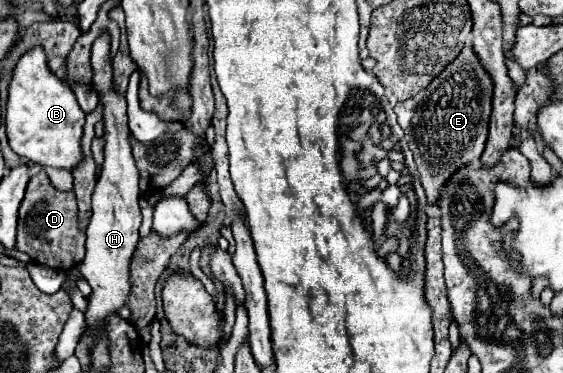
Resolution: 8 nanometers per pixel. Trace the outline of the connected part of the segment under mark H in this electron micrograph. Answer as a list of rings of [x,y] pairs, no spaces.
[[[108,32],[100,34],[92,44],[90,54],[92,66],[92,86],[104,106],[104,164],[100,178],[96,182],[96,190],[92,194],[92,218],[88,226],[86,240],[86,258],[78,264],[78,270],[92,286],[92,296],[88,298],[90,306],[86,310],[88,328],[96,328],[104,322],[104,316],[116,312],[116,308],[126,306],[130,284],[128,284],[128,268],[132,252],[138,244],[138,228],[142,222],[140,214],[140,172],[132,158],[130,146],[130,128],[126,118],[126,98],[114,90],[112,84],[112,60],[110,60],[110,36]]]

